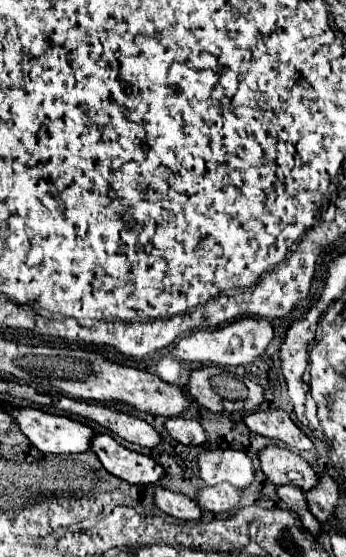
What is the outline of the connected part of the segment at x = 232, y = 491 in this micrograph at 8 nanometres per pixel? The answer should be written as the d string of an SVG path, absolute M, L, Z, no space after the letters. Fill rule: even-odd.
M220 483L216 487L204 487L200 489L200 495L196 497L196 503L212 513L228 513L236 509L236 505L242 499L242 491L234 485Z

